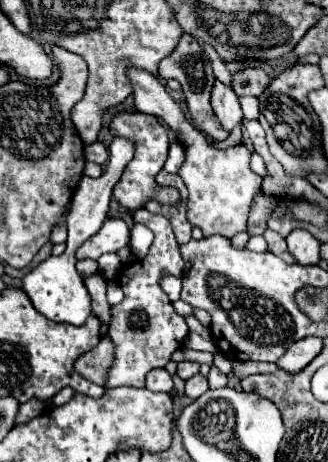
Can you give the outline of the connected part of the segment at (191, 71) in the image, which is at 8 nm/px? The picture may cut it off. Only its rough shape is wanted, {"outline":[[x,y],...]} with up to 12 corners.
{"outline":[[184,34],[160,76],[182,84],[196,128],[214,142],[228,140],[210,90],[210,60],[190,34]]}

